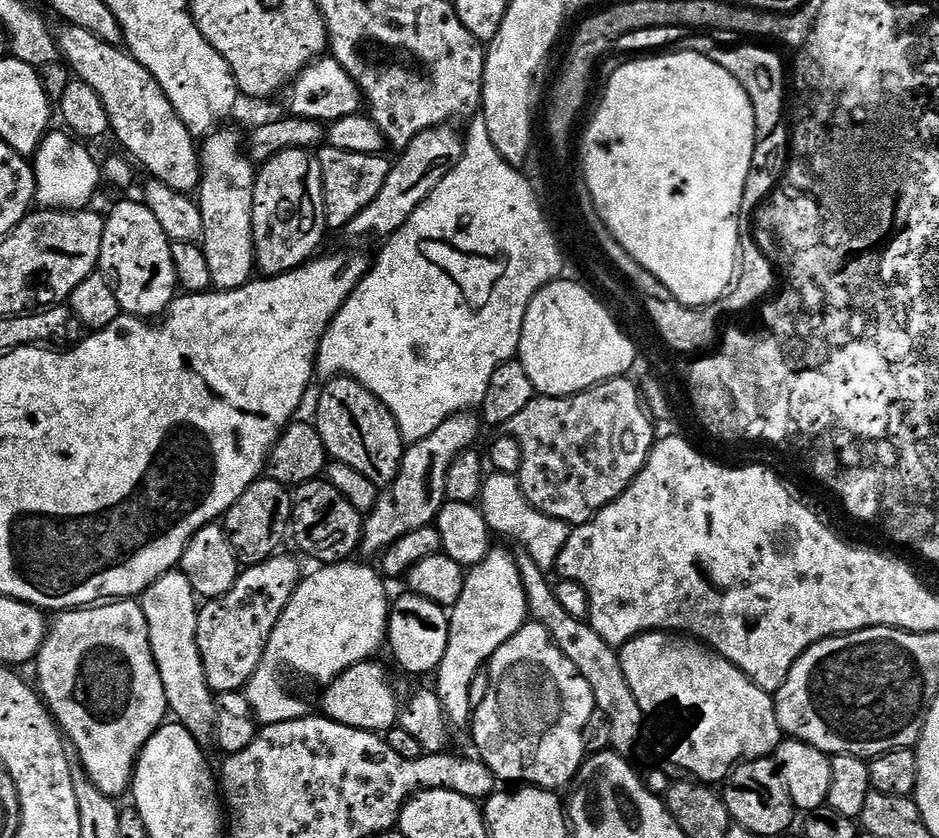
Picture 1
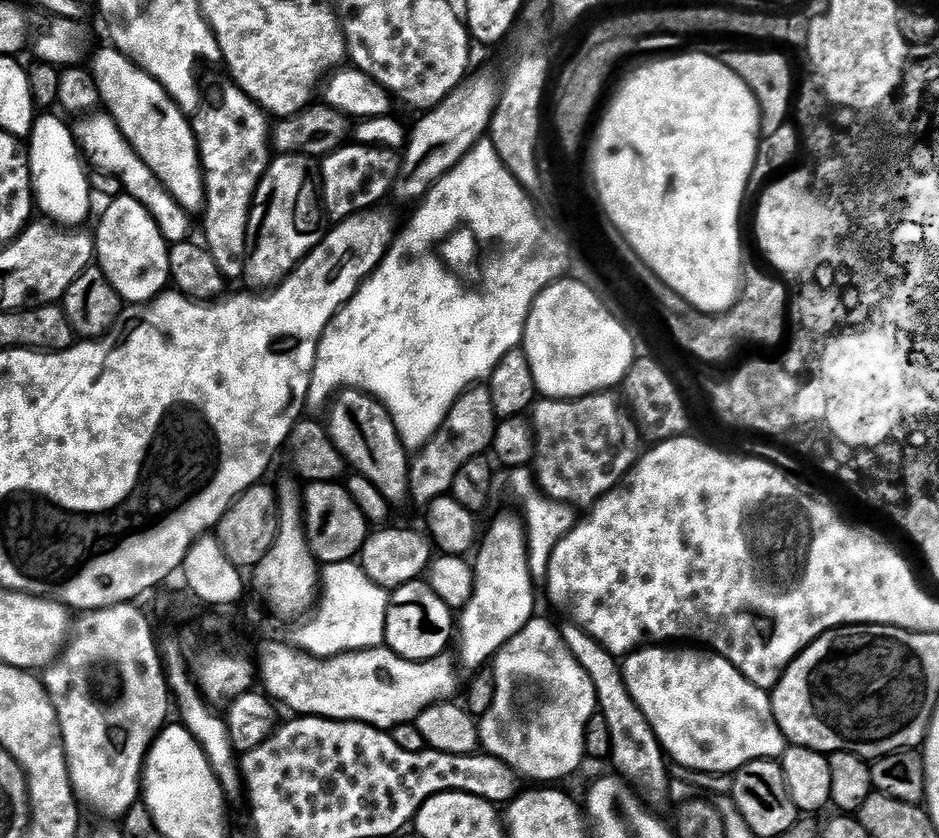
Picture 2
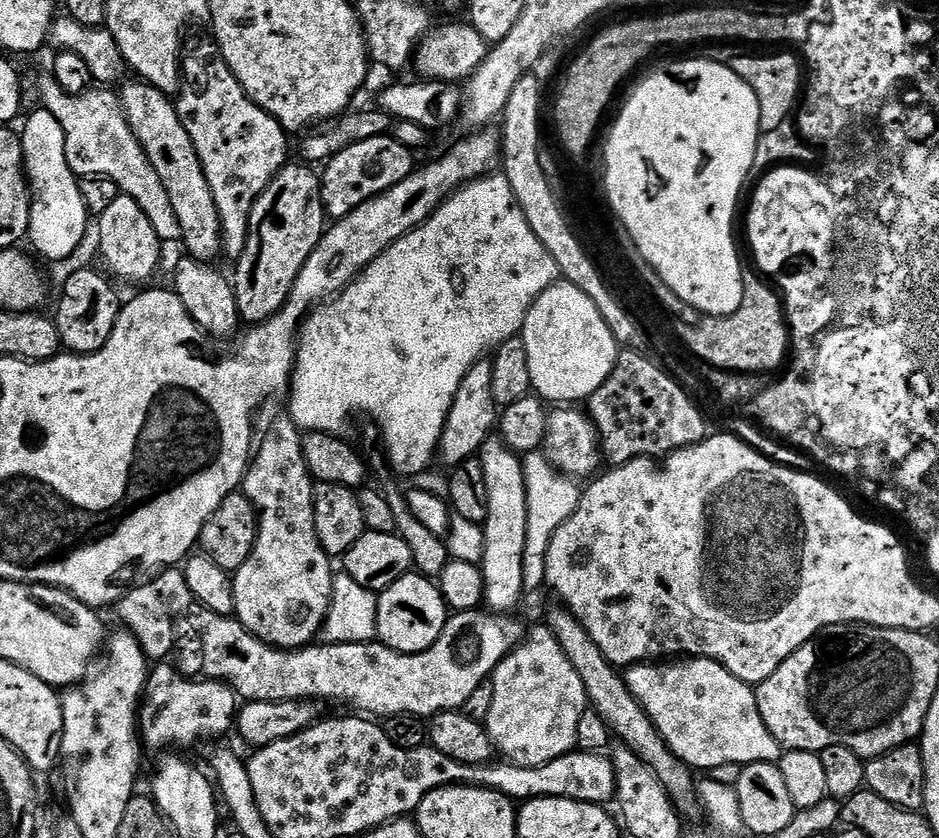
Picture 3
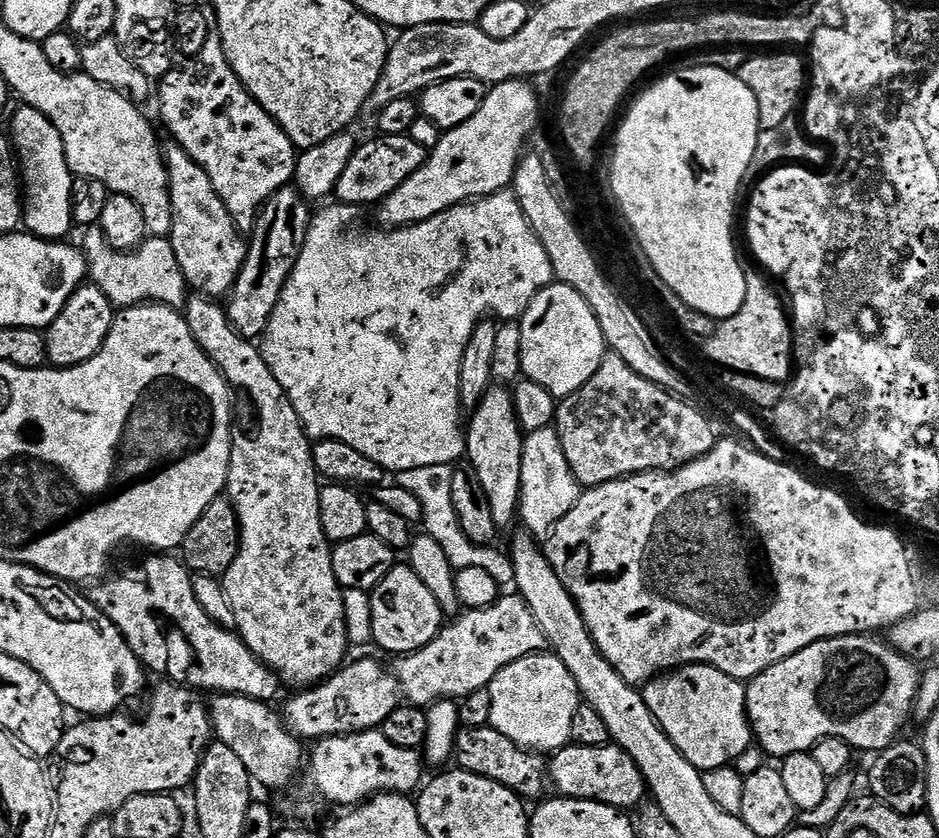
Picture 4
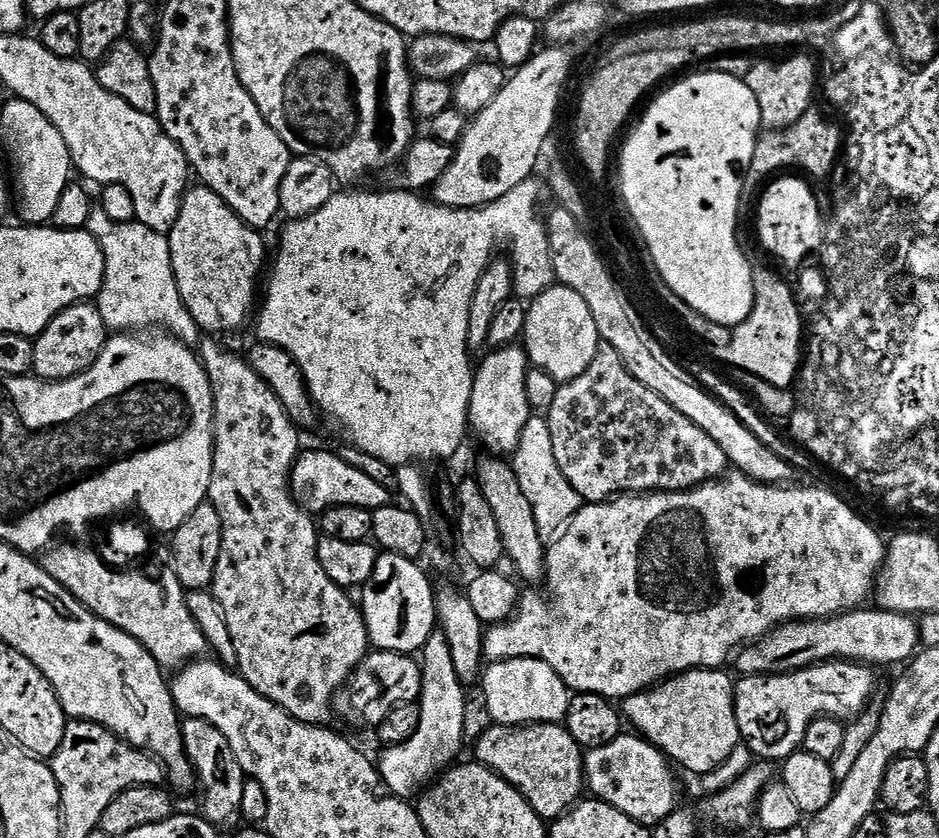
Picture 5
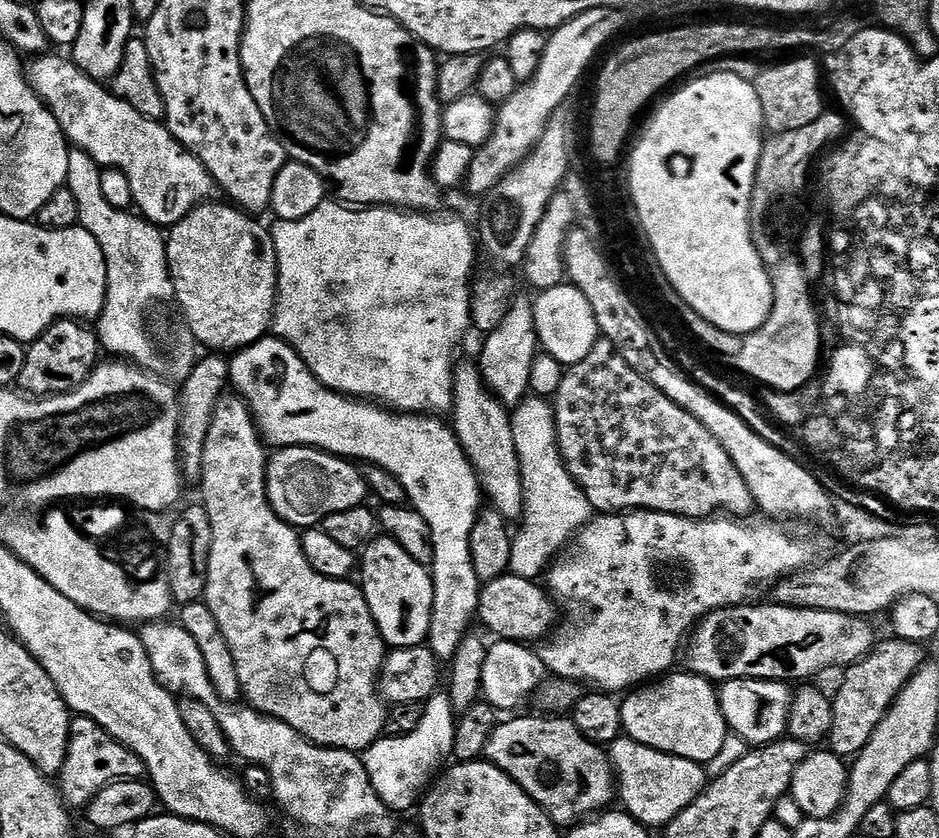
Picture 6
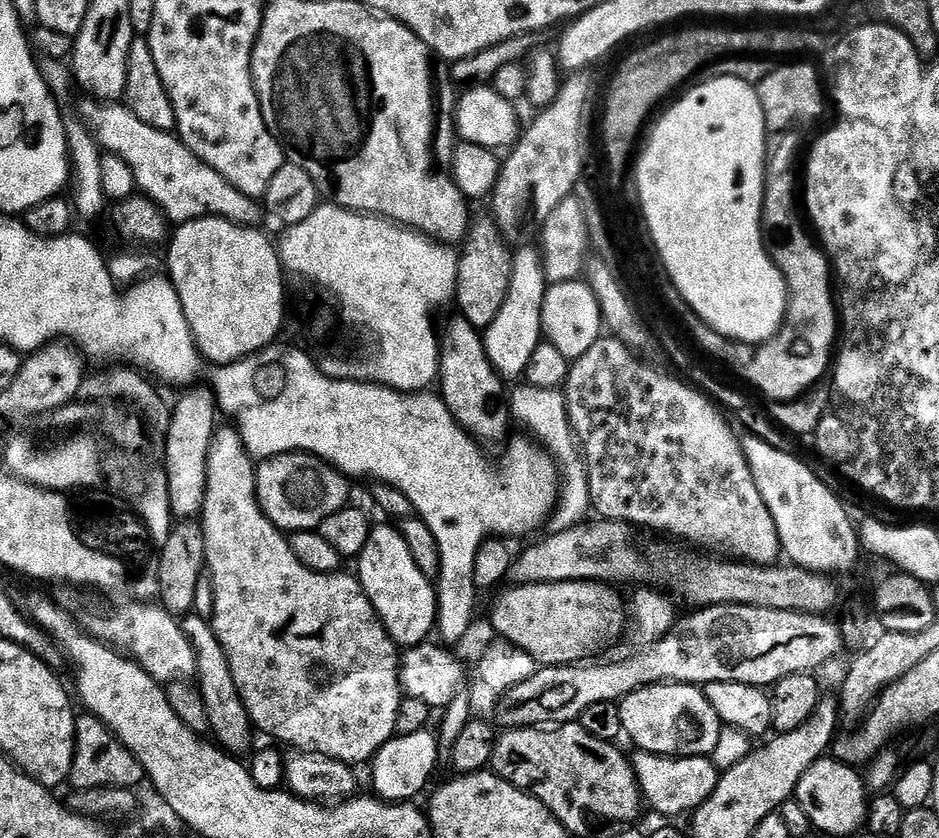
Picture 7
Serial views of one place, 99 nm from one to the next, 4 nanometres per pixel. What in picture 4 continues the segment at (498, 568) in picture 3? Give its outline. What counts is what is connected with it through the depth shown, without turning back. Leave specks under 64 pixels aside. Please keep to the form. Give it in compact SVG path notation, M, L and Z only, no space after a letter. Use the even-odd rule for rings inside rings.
M493 386L482 402L471 413L472 421L466 424L466 460L474 466L478 479L486 489L490 510L494 513L497 529L517 523L520 511L522 486L522 454L525 433L520 431L518 414L514 410L512 392L504 386Z

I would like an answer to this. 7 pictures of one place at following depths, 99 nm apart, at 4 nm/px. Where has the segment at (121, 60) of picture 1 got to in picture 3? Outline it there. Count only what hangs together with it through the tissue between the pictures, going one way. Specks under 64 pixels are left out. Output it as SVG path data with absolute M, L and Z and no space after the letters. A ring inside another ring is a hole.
M125 83L119 89L120 106L146 158L150 158L150 166L158 170L158 178L162 178L162 186L166 186L166 194L170 194L170 206L174 206L180 227L180 240L188 251L185 253L193 260L215 261L215 256L219 257L222 252L218 206L214 206L214 194L210 182L206 182L194 142L190 142L190 134L186 134L186 126L182 126L178 118L175 103L154 85L135 83Z

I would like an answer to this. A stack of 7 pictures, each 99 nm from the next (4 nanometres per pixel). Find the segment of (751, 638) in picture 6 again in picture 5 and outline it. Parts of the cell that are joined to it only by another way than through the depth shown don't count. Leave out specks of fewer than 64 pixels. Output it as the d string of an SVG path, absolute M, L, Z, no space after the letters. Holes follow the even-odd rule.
M868 606L863 610L853 610L823 620L785 622L773 628L761 640L739 649L735 660L737 659L736 668L740 671L741 677L770 676L785 672L799 672L802 668L811 668L813 664L825 662L863 662L869 666L877 666L876 664L904 666L917 655L920 647L920 626L911 615L902 612L885 612L879 606Z

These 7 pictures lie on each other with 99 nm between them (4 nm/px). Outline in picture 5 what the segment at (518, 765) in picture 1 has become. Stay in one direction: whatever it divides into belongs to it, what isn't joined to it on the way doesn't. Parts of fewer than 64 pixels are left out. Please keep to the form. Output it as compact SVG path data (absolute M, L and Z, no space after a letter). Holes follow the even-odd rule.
M523 656L517 660L497 660L489 663L482 672L483 684L482 695L486 698L490 714L497 725L561 723L560 711L566 700L566 689L562 678L558 678L558 674L544 659Z

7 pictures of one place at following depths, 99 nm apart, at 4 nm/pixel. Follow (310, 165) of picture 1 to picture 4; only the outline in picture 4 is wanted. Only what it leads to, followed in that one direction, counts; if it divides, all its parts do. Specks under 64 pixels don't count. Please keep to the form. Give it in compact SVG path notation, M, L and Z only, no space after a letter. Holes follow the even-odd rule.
M289 186L275 192L256 217L250 232L252 240L250 236L244 256L244 266L226 304L230 322L238 334L247 340L255 341L263 337L270 322L270 314L274 314L278 298L282 298L282 290L294 270L294 262L298 262L298 254L306 242L308 226L312 222L314 212L308 207L309 201L295 187Z

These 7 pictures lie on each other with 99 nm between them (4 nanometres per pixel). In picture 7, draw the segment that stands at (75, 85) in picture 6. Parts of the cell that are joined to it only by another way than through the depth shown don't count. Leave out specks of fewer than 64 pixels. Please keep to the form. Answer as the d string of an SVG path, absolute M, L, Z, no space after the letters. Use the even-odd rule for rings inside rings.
M127 107L113 108L116 109L106 113L100 120L99 145L105 153L122 158L122 162L126 162L126 166L134 170L137 189L151 200L169 221L176 220L177 225L182 225L187 220L217 216L245 226L261 223L261 205L253 197L239 192L210 165L199 160L173 133L159 132L146 126L146 122L138 119Z

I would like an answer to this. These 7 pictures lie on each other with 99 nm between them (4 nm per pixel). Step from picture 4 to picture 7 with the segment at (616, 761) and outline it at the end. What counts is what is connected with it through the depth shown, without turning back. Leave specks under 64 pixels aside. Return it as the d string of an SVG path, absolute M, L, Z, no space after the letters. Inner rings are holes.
M637 751L630 763L636 771L636 781L640 784L643 799L656 812L664 816L680 816L683 812L695 813L706 803L710 794L718 786L722 775L721 769L706 756L655 756L653 752Z

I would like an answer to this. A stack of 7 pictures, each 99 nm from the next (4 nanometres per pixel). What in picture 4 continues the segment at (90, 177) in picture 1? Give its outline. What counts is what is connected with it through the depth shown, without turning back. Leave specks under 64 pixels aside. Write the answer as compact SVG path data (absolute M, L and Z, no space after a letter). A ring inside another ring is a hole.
M20 106L10 117L12 132L10 143L18 157L22 173L22 224L31 235L42 240L63 241L74 228L72 219L72 182L74 174L69 170L64 153L64 143L58 130L38 110Z

